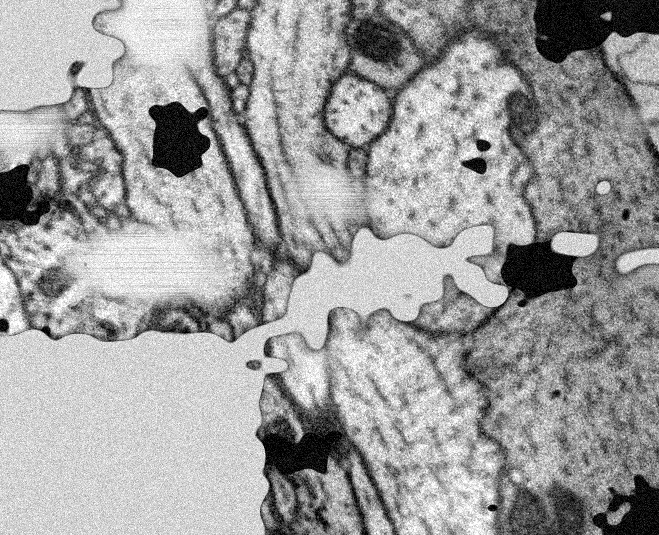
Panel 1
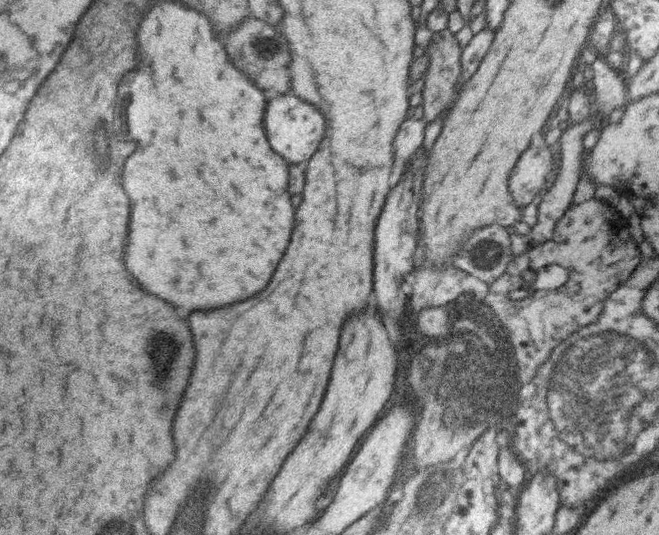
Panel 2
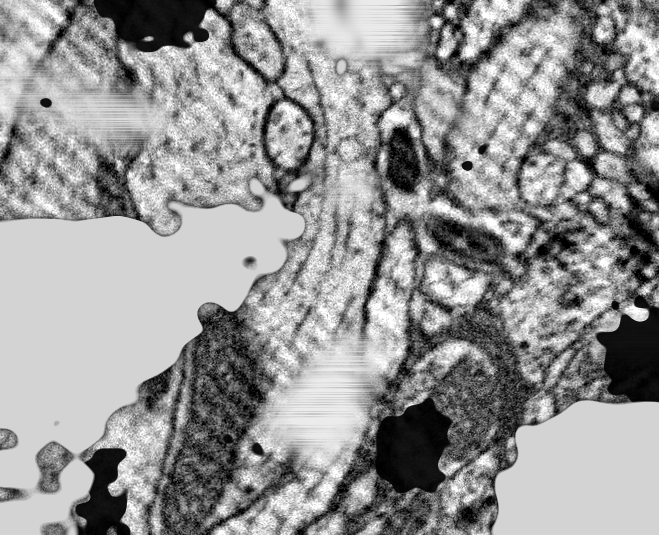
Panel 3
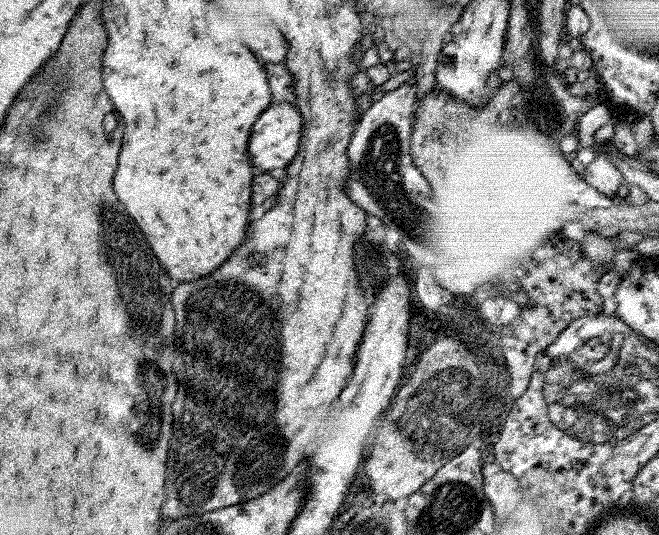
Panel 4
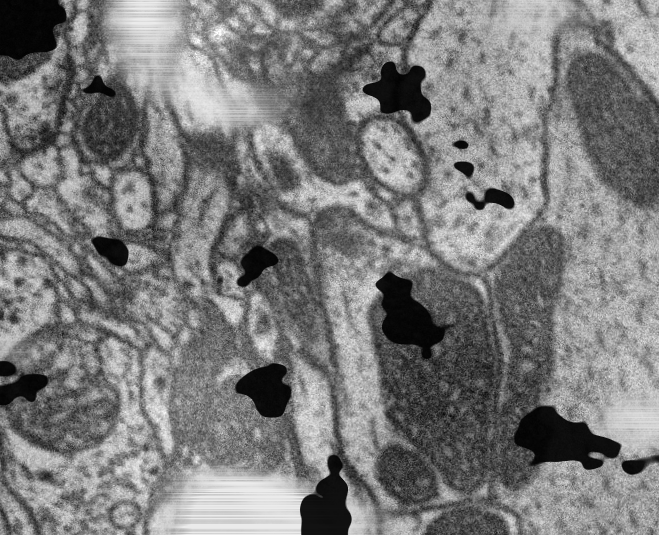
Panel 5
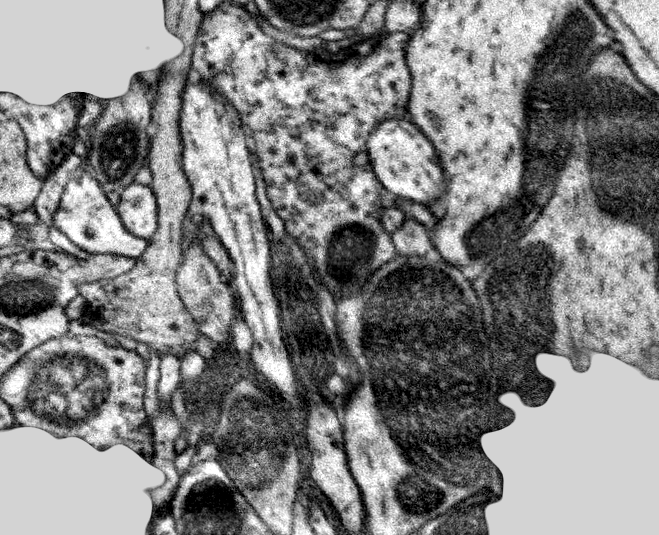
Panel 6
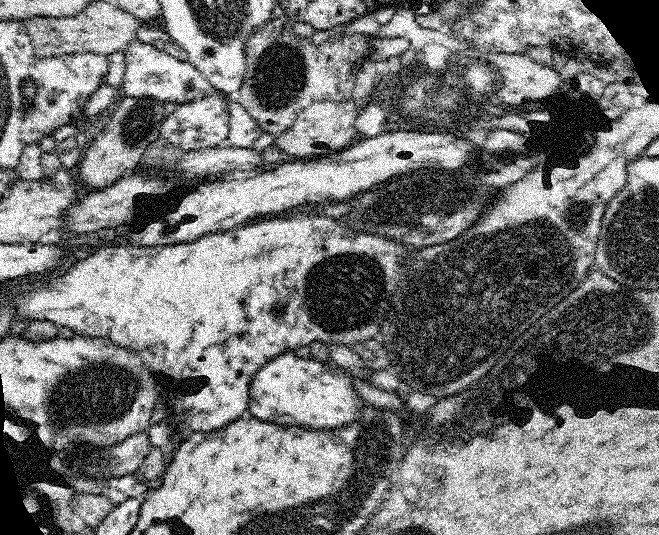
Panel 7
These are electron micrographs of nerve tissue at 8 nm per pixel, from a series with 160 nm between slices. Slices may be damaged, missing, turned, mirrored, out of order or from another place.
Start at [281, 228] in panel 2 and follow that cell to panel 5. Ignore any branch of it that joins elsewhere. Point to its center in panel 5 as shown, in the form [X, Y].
[479, 74]

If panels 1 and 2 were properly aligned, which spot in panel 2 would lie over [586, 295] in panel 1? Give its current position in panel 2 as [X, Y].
[55, 307]

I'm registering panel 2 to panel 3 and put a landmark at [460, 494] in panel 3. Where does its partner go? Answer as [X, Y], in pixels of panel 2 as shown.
[458, 490]

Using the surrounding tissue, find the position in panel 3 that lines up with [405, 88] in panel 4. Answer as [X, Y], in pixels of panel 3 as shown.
[406, 88]

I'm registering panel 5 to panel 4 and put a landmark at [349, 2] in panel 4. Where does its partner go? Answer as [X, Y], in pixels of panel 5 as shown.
[309, 0]

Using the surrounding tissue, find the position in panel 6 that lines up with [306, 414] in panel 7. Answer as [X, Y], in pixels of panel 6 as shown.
[447, 175]

